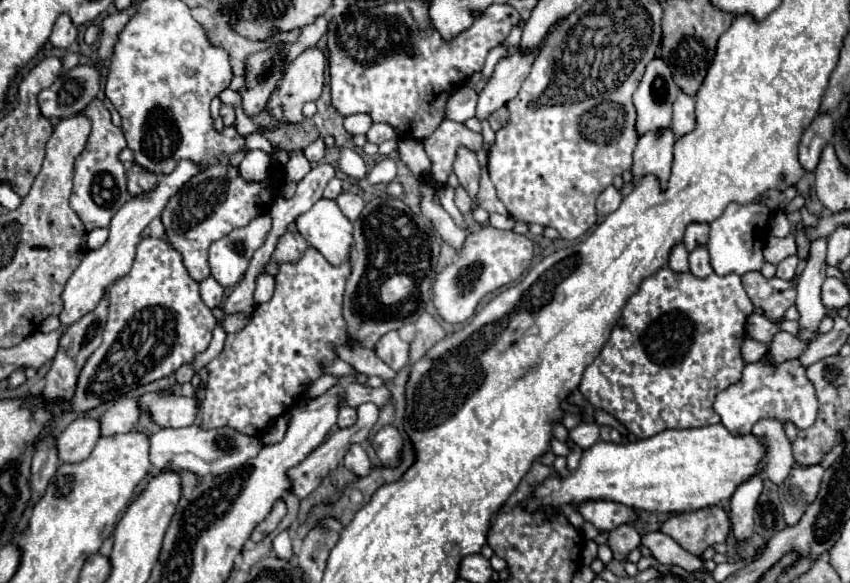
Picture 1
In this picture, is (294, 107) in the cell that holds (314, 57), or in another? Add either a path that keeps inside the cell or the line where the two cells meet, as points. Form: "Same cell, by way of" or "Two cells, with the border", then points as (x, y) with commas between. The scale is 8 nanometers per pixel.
Same cell, by way of (307, 82)

